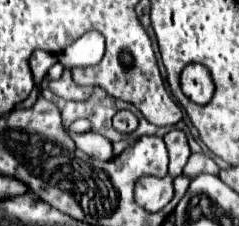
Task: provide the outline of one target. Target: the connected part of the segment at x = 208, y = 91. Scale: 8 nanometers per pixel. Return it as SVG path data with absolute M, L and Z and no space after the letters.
M188 64L180 74L180 88L190 100L199 105L208 104L214 94L214 82L202 64Z

